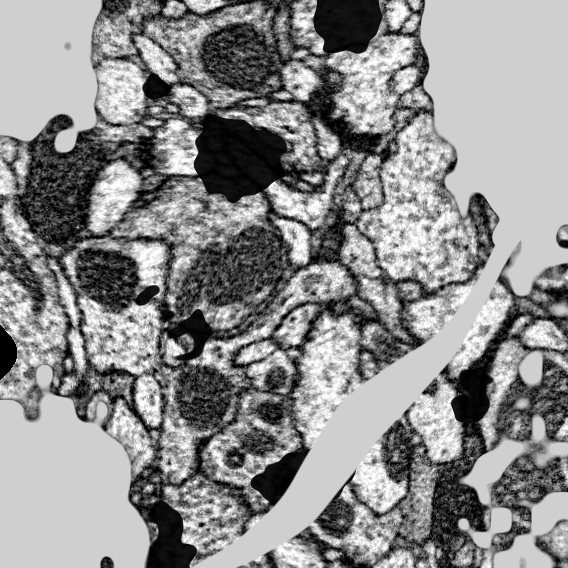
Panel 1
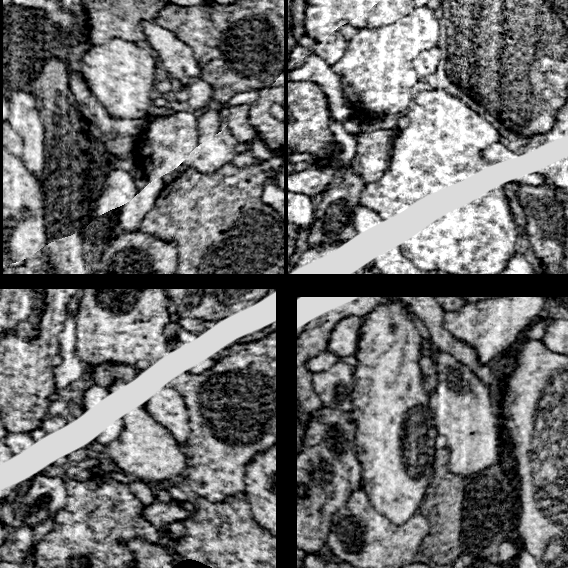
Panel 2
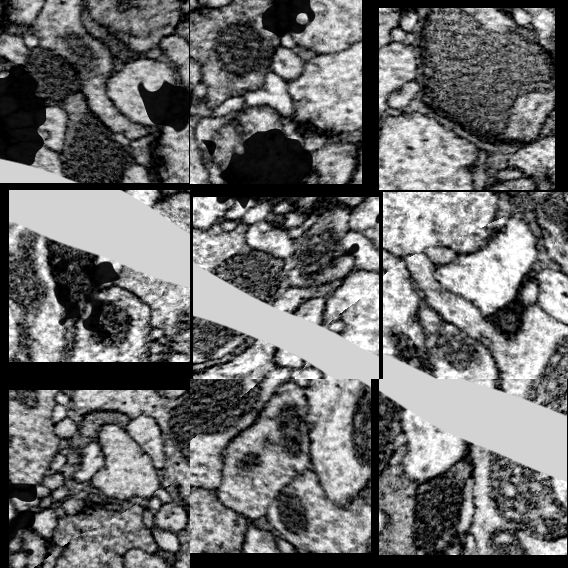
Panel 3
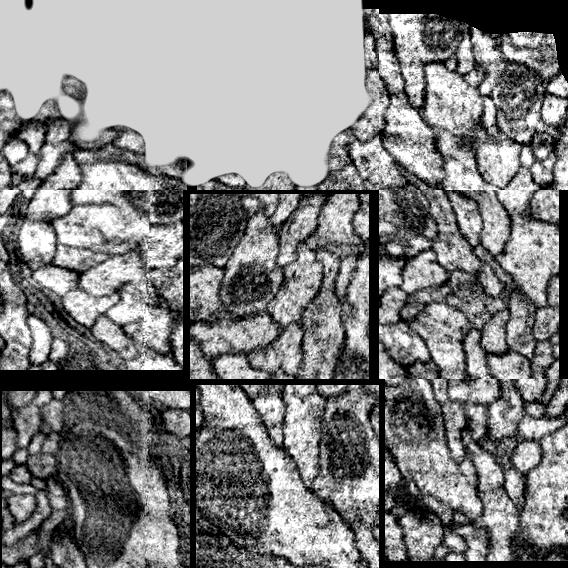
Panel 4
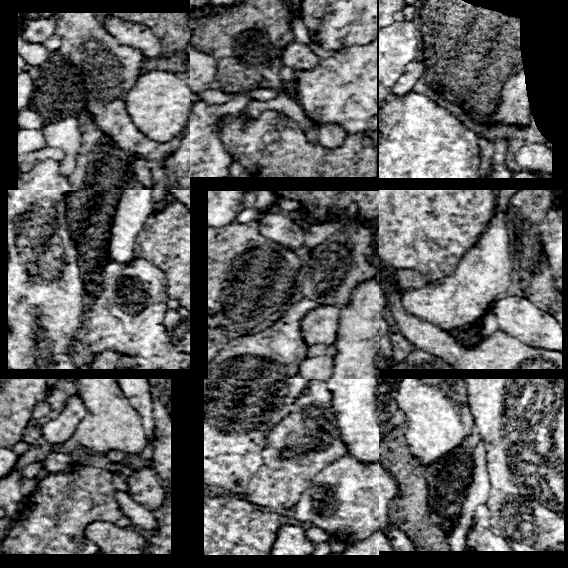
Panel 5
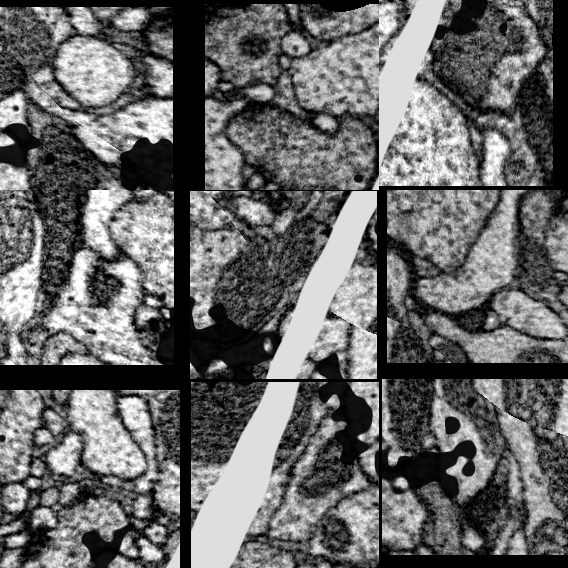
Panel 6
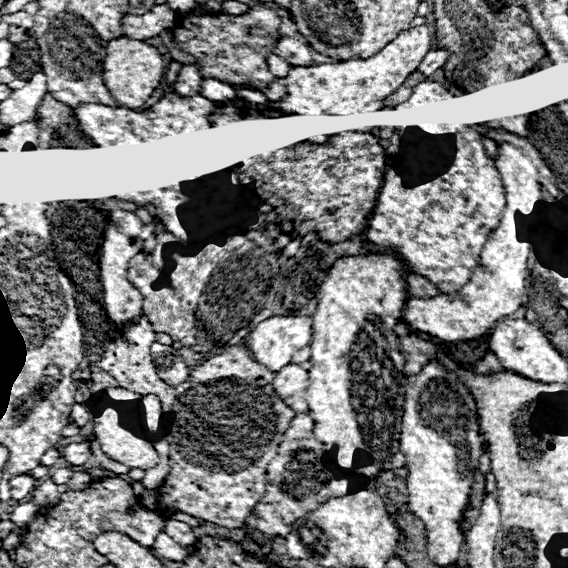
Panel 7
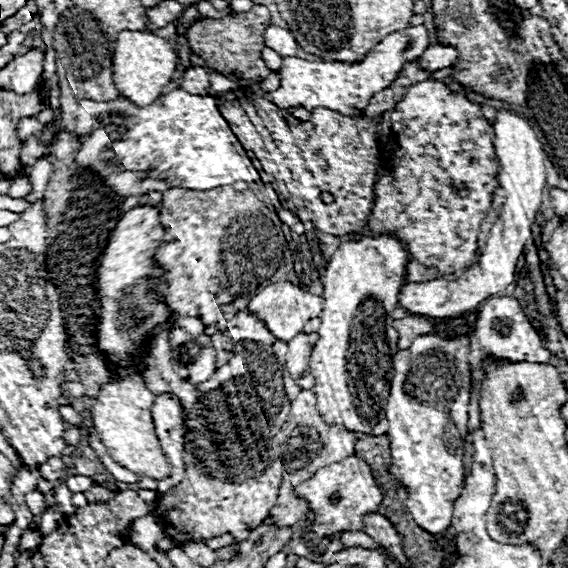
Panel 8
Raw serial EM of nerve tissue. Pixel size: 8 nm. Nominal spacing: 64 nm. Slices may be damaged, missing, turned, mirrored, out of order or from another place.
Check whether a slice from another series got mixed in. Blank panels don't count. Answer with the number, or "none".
4

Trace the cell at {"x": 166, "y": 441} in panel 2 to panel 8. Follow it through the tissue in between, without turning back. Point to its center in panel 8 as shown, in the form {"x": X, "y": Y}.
{"x": 124, "y": 426}

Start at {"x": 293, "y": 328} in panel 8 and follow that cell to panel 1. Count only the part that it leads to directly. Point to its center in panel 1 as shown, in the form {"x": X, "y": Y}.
{"x": 295, "y": 329}

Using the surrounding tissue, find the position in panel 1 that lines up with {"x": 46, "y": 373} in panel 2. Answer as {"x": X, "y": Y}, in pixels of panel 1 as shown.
{"x": 60, "y": 374}

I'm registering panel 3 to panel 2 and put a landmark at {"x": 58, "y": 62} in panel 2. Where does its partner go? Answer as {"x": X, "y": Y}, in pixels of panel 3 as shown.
{"x": 83, "y": 89}

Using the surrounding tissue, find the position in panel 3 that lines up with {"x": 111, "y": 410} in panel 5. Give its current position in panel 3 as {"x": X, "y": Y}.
{"x": 124, "y": 457}

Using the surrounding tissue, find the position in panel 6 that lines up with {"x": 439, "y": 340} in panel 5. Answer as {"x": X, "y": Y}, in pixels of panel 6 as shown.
{"x": 449, "y": 327}

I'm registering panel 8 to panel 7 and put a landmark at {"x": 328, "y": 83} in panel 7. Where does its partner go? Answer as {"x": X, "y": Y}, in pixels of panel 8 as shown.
{"x": 315, "y": 78}

